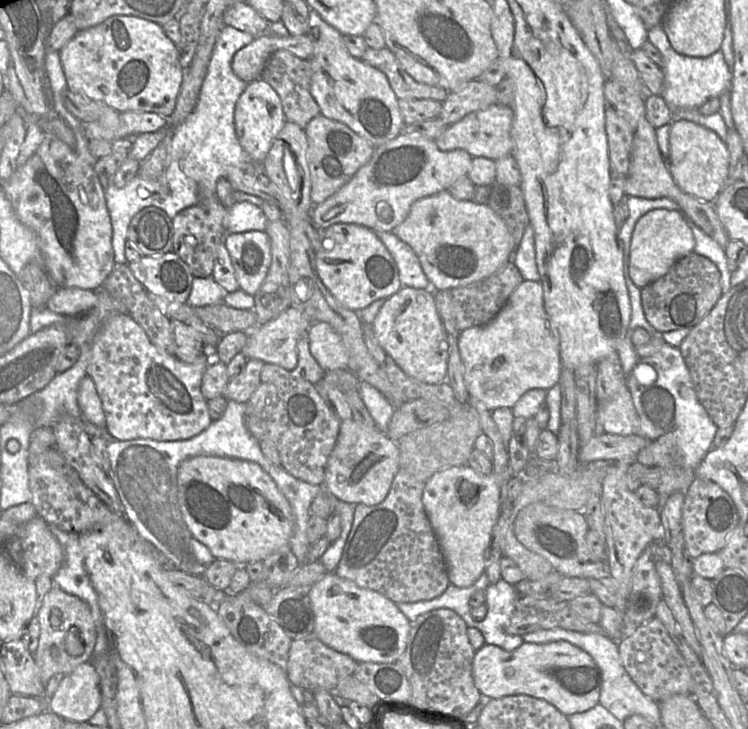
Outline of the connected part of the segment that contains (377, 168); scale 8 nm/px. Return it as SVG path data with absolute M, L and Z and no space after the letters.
M400 133L393 140L375 148L371 159L336 193L313 206L311 219L326 229L337 223L353 223L373 231L392 232L407 217L411 205L418 199L437 194L450 187L471 169L473 157L462 149L441 151L434 140Z

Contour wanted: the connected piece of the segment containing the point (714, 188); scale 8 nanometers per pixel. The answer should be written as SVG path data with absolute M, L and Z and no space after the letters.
M673 119L670 123L668 167L684 193L699 201L713 203L725 187L729 158L726 143L714 131L683 119Z

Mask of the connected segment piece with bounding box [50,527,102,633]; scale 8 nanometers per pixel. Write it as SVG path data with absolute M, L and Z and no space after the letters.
M56 527L50 528L64 551L63 564L52 576L54 585L88 603L97 632L100 633L102 612L98 605L97 593L90 582L84 564L84 556L79 543L80 533L65 532Z

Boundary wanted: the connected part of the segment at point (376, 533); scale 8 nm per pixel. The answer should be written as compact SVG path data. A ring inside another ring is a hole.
M399 468L387 497L379 504L356 504L353 524L335 573L359 587L381 593L395 603L429 601L450 585L447 566L422 503L424 483Z

